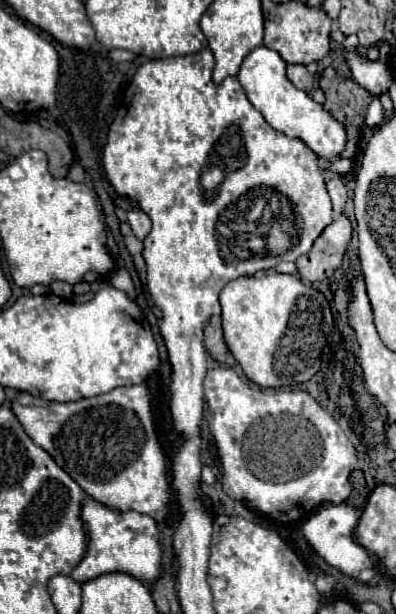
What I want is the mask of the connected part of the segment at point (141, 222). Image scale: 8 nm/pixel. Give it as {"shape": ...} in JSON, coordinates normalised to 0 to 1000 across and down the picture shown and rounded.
{"shape":[[[331,342],[331,345],[321,345],[321,362],[326,362],[336,381],[341,381],[351,391],[361,391],[361,388],[376,381],[376,375],[381,375],[381,358],[376,358],[376,352],[371,352],[366,345],[356,345],[356,342]]]}

